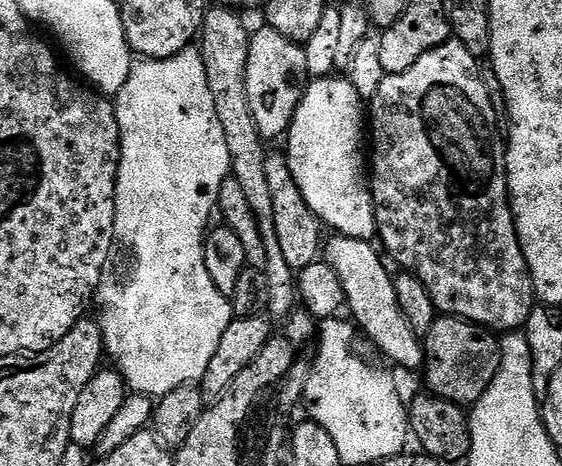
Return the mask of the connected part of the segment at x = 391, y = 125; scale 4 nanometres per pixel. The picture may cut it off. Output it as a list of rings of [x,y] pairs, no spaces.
[[[448,41],[442,43],[437,49],[433,49],[429,53],[425,53],[425,57],[421,57],[421,61],[417,61],[417,65],[413,65],[409,69],[405,69],[405,73],[397,73],[396,75],[384,74],[381,81],[381,89],[377,89],[377,93],[369,101],[369,143],[375,146],[375,152],[369,155],[369,182],[371,184],[371,194],[375,196],[375,225],[377,228],[377,239],[381,244],[382,250],[388,255],[397,257],[401,261],[401,265],[417,278],[429,289],[429,293],[435,302],[436,312],[444,315],[454,315],[460,319],[467,319],[471,323],[478,323],[480,327],[486,327],[496,333],[515,333],[526,324],[527,318],[530,317],[532,309],[537,306],[537,296],[535,286],[533,285],[533,277],[529,265],[525,261],[525,253],[519,244],[519,234],[515,228],[515,215],[511,211],[511,194],[507,192],[507,145],[508,140],[505,138],[505,131],[499,128],[499,111],[495,108],[495,103],[491,100],[491,91],[487,88],[487,83],[483,80],[483,75],[479,72],[480,60],[473,53],[469,53],[469,49],[464,43],[458,41]]]

